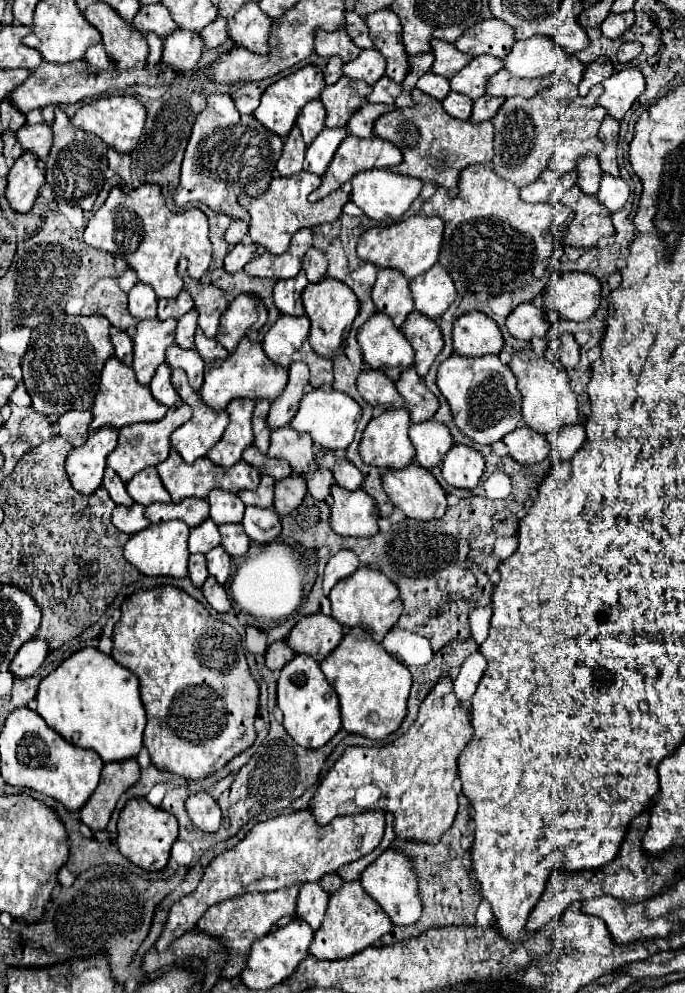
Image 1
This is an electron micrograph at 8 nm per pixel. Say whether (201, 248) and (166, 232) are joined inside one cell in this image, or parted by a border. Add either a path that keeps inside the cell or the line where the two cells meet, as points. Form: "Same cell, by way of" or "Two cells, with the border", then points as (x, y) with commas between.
Same cell, by way of (198, 246)

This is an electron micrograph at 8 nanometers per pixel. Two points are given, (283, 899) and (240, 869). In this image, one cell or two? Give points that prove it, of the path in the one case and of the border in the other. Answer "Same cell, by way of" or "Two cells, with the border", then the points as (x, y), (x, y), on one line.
Two cells, with the border (205, 911), (208, 911), (209, 907), (215, 906), (217, 903), (238, 897), (239, 895), (250, 892), (271, 892), (283, 889), (283, 887), (302, 884)

